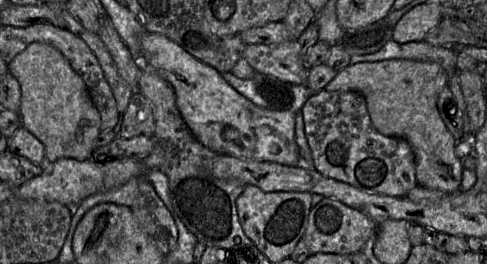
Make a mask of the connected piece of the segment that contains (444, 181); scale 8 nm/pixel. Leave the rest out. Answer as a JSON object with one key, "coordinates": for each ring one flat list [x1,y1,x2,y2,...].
{"coordinates":[[392,59,350,64,337,72,324,89,327,91,356,91,361,93,365,98,374,128,384,136,403,138,409,143,414,153,418,185,445,193,453,193,458,191,460,187,464,168,461,159,455,154,456,140,447,129,437,107,439,94,447,86,448,80,449,74,437,62]]}

